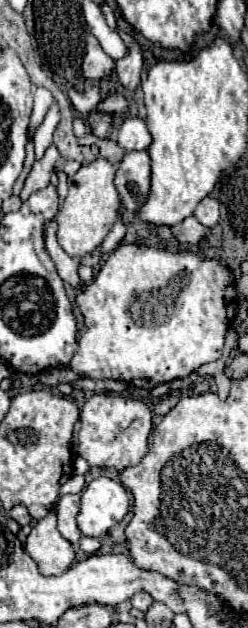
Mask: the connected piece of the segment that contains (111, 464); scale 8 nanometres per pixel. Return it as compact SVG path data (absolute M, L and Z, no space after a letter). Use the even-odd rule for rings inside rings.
M94 394L82 406L80 422L82 422L82 428L80 428L80 434L78 434L78 448L76 448L76 452L82 458L86 458L90 466L116 468L118 472L122 472L128 466L136 466L148 452L148 436L152 432L152 412L140 400L128 400L128 398L114 396L114 394Z

